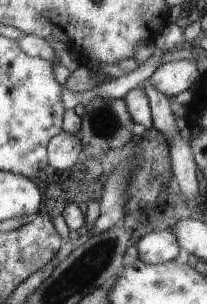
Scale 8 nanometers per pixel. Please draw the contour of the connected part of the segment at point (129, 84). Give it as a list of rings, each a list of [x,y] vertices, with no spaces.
[[[154,55],[150,57],[148,61],[139,65],[134,71],[125,73],[110,82],[95,86],[92,90],[80,93],[79,103],[85,107],[85,105],[92,101],[94,97],[116,100],[121,99],[131,89],[138,87],[144,80],[148,79],[159,66],[161,66],[159,58]]]

